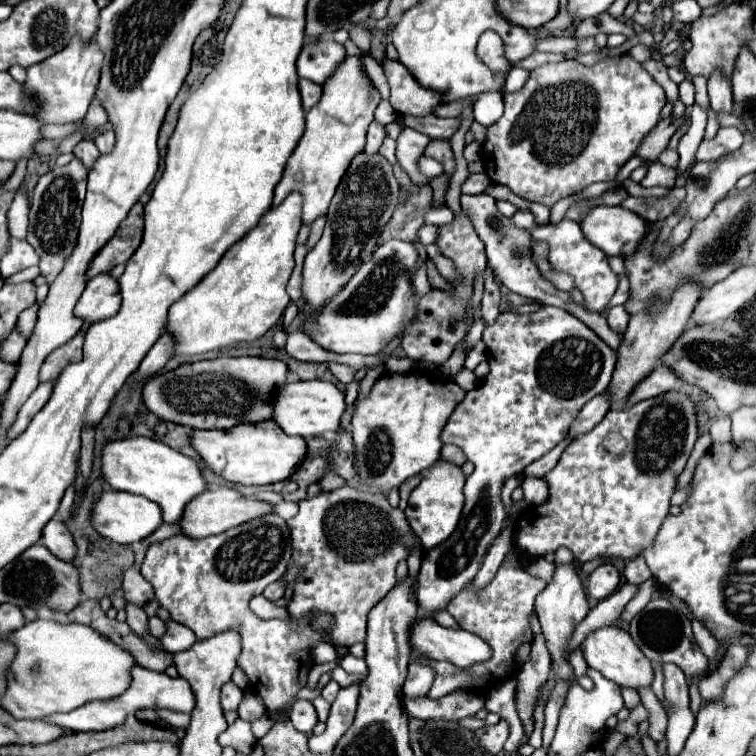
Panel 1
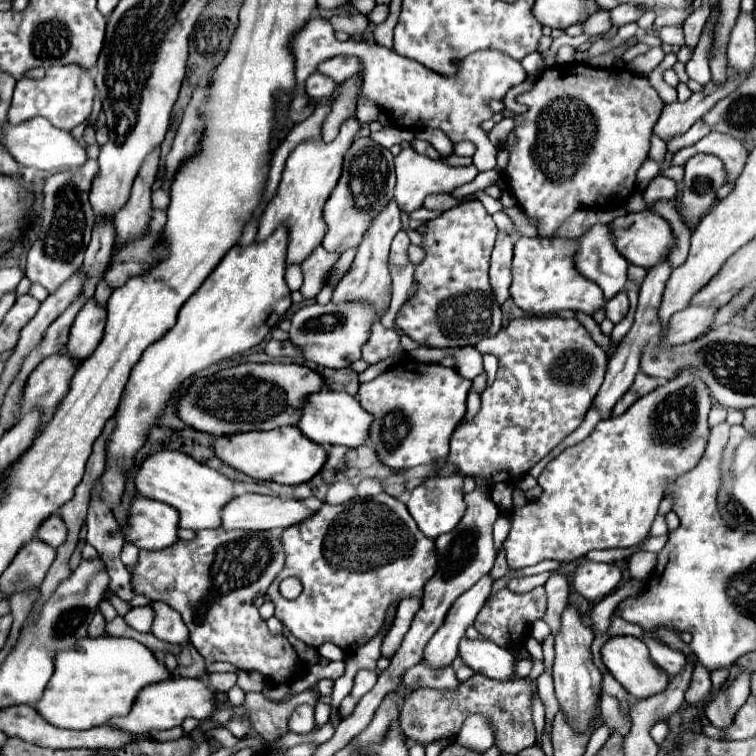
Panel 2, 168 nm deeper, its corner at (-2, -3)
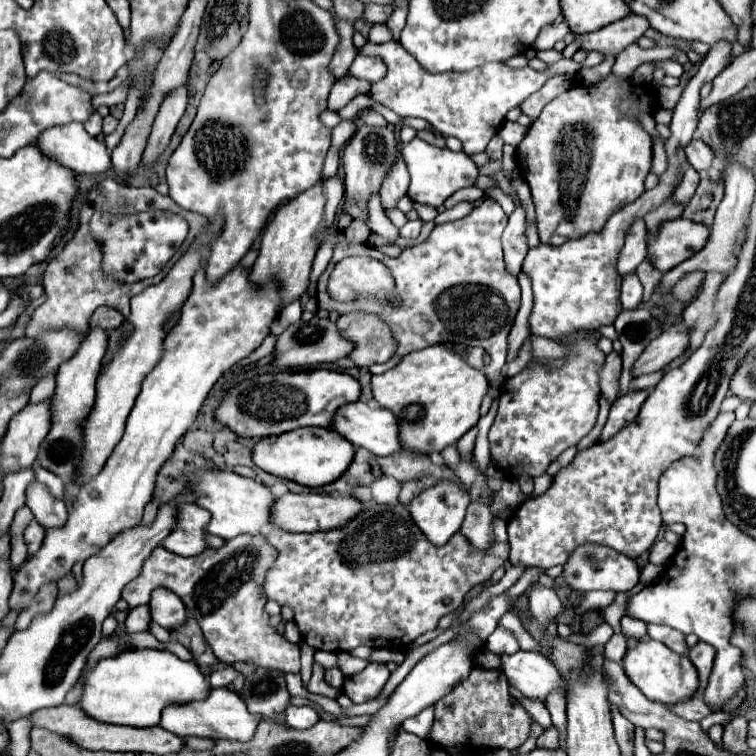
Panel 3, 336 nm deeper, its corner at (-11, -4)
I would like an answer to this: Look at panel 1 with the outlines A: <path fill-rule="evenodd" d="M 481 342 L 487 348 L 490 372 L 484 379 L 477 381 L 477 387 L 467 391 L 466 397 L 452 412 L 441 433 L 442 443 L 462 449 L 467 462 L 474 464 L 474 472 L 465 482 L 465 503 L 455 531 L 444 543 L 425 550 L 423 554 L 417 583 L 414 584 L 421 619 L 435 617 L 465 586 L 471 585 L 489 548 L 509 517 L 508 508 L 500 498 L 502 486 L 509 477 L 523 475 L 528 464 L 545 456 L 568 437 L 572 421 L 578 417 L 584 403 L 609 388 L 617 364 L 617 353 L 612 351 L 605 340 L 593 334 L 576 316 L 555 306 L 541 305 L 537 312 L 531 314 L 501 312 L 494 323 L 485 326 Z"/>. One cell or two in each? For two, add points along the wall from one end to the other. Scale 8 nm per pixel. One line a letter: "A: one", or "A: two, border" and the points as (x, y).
A: one

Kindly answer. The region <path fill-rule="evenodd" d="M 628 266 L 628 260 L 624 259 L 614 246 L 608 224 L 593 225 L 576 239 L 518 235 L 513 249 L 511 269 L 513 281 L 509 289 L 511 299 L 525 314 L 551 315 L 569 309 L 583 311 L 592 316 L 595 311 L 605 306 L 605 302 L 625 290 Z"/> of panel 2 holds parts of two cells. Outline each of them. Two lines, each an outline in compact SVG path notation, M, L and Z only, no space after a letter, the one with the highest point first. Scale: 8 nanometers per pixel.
M608 224L593 225L581 237L577 237L576 242L577 249L573 256L576 271L602 289L605 302L613 299L614 295L620 293L620 291L625 290L629 262L616 250L611 228L609 228Z
M516 237L511 269L513 281L509 290L511 299L525 314L551 315L569 309L592 316L605 306L602 289L576 271L573 261L576 249L575 238Z

